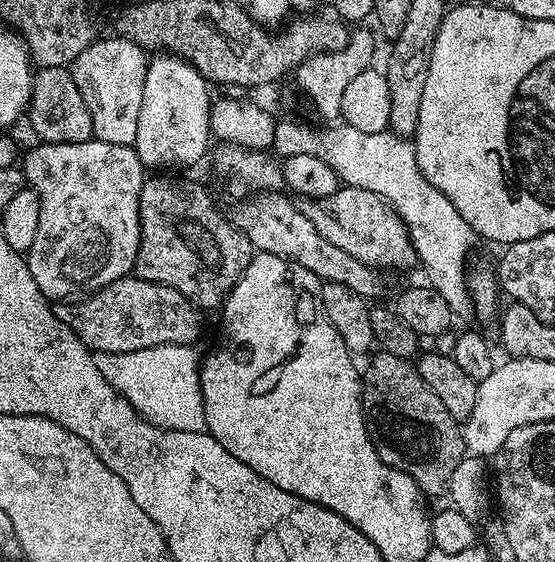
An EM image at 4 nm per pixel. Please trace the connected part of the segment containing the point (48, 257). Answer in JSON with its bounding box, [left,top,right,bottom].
[23,139,147,302]

